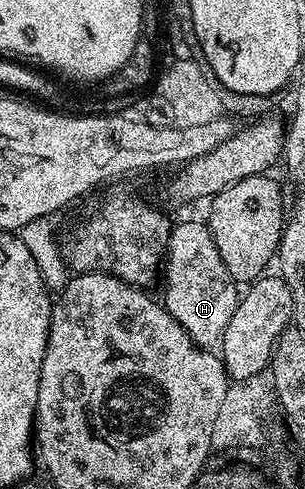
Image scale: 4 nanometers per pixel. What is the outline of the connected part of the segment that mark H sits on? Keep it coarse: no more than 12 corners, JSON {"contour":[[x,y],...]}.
{"contour":[[208,224],[165,248],[165,309],[196,345],[220,342],[239,300]]}

